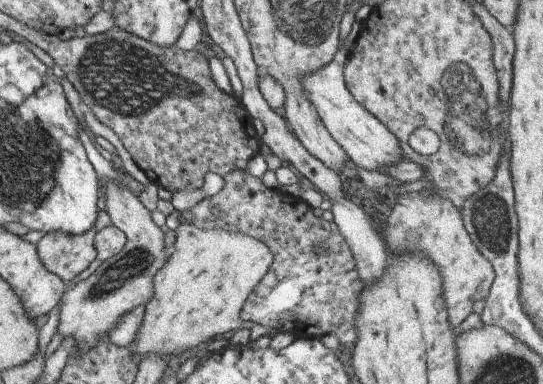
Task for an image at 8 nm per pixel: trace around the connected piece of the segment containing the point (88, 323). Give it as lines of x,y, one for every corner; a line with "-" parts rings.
108,179
102,195
104,210
110,217
111,225
124,233
126,242
121,252
102,261
85,281
80,281
62,293
55,333
62,339
72,335
76,339
74,347
77,345
77,355
92,348
101,334
107,335
122,313
136,305
146,304
152,296
153,274
161,269
171,252
165,249
164,234
151,220
150,211
141,205
139,198
127,186

